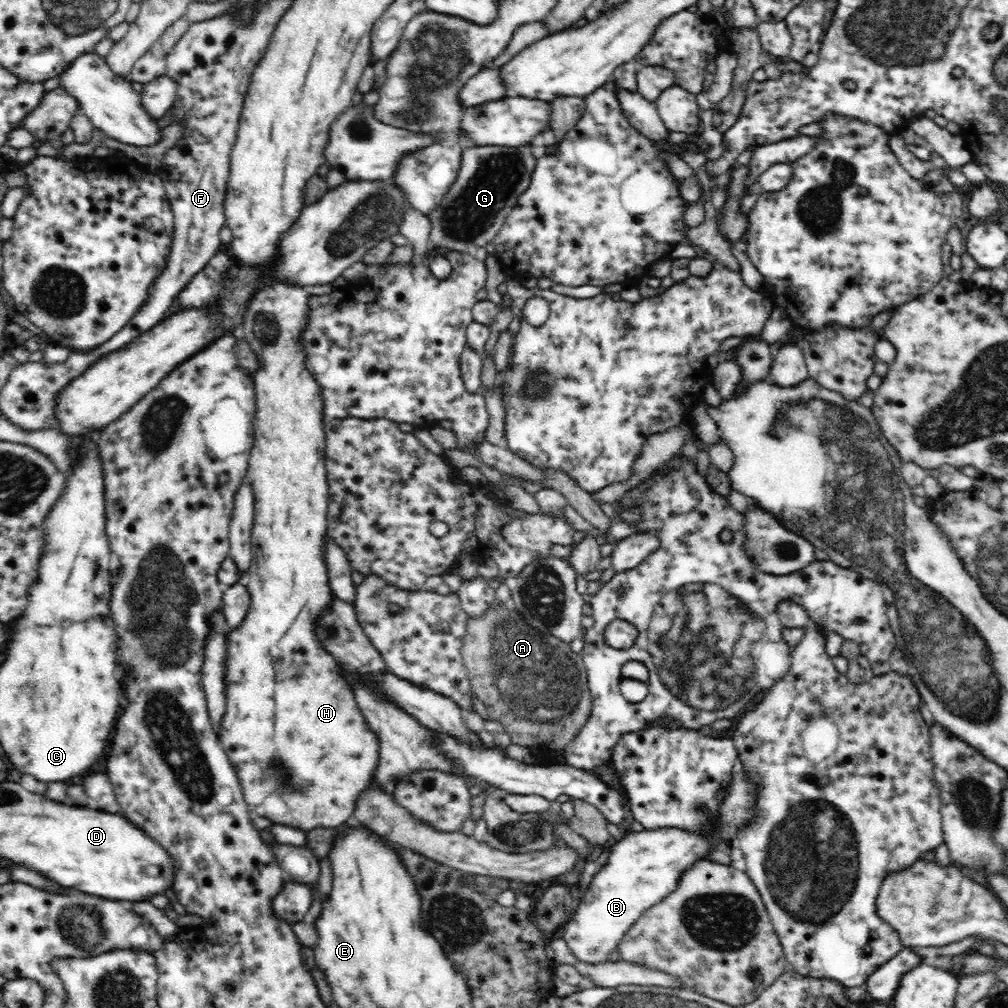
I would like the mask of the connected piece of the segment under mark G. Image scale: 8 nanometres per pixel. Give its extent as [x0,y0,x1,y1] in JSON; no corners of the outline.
[426,143,537,252]

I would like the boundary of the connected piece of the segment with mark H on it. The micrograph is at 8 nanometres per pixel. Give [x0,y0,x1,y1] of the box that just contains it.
[218,277,380,833]

